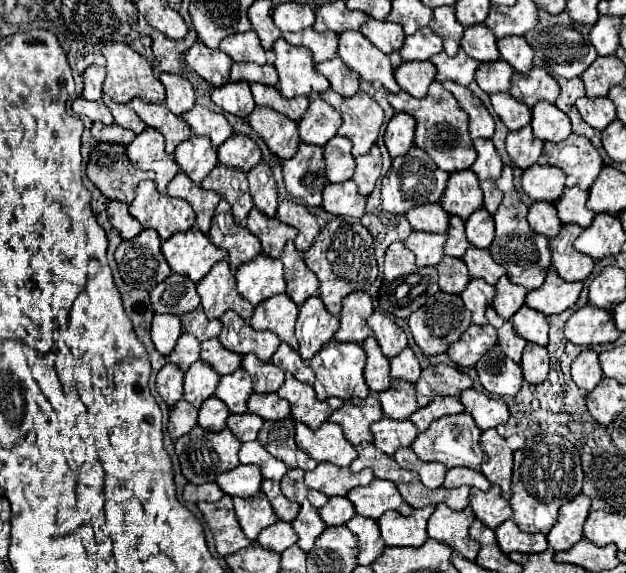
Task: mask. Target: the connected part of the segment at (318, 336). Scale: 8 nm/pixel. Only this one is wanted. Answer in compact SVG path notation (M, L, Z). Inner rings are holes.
M313 296L305 300L299 308L297 318L297 340L299 340L299 354L303 360L311 360L319 348L333 338L339 328L339 318L329 314L325 304Z

